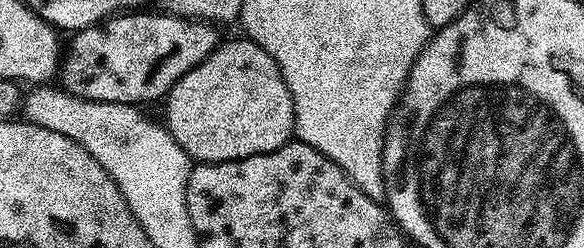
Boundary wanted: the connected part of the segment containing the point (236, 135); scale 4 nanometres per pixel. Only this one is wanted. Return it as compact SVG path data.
M249 38L243 40L227 40L224 39L218 48L205 57L197 66L193 66L193 70L189 70L180 78L175 85L171 87L170 92L165 97L165 105L167 104L167 120L165 119L165 127L170 132L172 138L180 144L188 157L195 162L218 162L221 160L243 160L246 156L256 156L262 152L272 152L277 150L282 144L288 143L292 139L295 130L295 107L291 101L291 95L287 89L287 84L283 80L281 70L277 66L277 62L273 62L273 58L261 46L257 46Z

